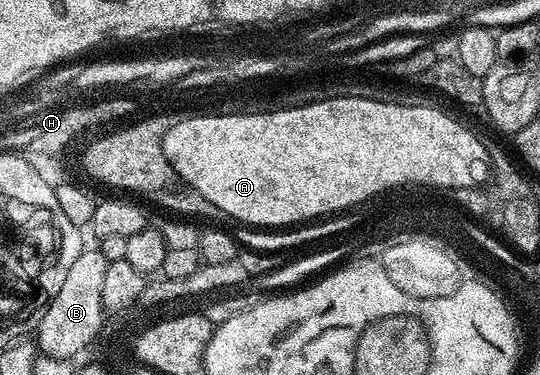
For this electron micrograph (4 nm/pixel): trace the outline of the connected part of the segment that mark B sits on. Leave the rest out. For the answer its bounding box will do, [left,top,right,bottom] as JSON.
[35,247,108,359]

